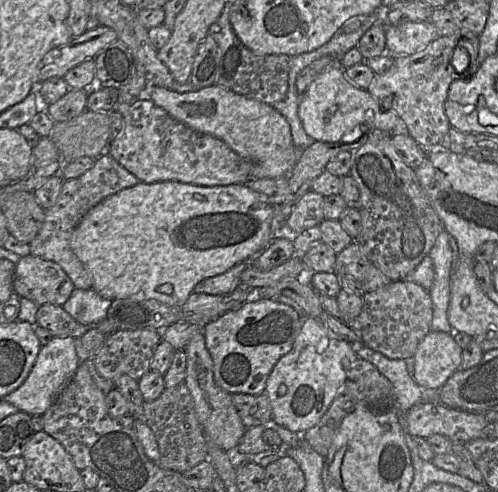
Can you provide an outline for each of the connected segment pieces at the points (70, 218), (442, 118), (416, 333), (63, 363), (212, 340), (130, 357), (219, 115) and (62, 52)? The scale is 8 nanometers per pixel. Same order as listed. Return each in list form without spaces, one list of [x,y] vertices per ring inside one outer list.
[[[108,153],[100,155],[95,159],[93,167],[84,174],[77,178],[64,180],[56,203],[45,211],[42,227],[34,240],[29,243],[30,255],[60,265],[76,289],[92,289],[92,278],[70,246],[73,231],[90,209],[107,197],[135,186],[138,182],[137,177],[127,171]]]
[[[458,29],[450,36],[441,36],[434,40],[434,43],[428,45],[426,50],[424,49],[423,51],[416,52],[412,55],[394,56],[395,60],[391,67],[384,73],[377,76],[375,75],[374,80],[367,88],[367,91],[382,109],[395,112],[405,122],[408,128],[408,134],[424,149],[439,148],[439,144],[451,128],[444,110],[444,104],[451,83],[454,80],[465,79],[471,76],[469,67],[463,73],[457,73],[452,66],[453,54],[456,47],[465,49],[469,55],[469,59],[471,58],[469,50],[466,47],[459,45],[463,40],[468,40],[472,44],[473,49],[476,50],[476,53],[478,53],[479,37],[469,30]]]
[[[400,280],[365,293],[360,314],[347,323],[361,337],[362,344],[390,359],[408,359],[430,332],[433,316],[430,291],[417,283]]]
[[[55,336],[48,344],[42,346],[26,380],[3,400],[14,405],[19,411],[32,416],[43,415],[72,379],[81,363],[76,353],[75,339]]]
[[[272,299],[246,301],[238,309],[225,312],[203,328],[206,348],[213,361],[216,384],[230,394],[260,395],[266,390],[267,379],[279,359],[289,353],[298,337],[303,317],[292,307]]]
[[[156,329],[117,330],[106,336],[93,358],[98,373],[113,383],[122,375],[139,381],[151,370],[155,349],[163,340]]]
[[[216,84],[185,93],[153,86],[144,96],[149,97],[174,119],[198,132],[222,140],[242,159],[252,164],[251,179],[288,178],[299,159],[289,123],[269,104],[247,98]]]
[[[98,26],[46,54],[46,63],[38,73],[38,85],[53,77],[63,78],[75,66],[96,55],[108,44],[118,39],[116,32],[107,26]]]

